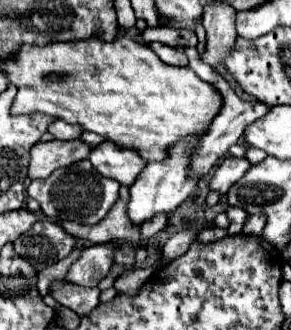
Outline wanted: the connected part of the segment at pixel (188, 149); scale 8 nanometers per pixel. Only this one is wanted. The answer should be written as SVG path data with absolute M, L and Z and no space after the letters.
M188 140L188 144L180 144L180 148L172 148L168 160L162 162L150 162L146 170L140 174L140 178L130 188L130 200L128 200L128 218L134 226L140 226L148 220L152 220L156 214L170 214L174 212L196 188L196 180L188 180L188 164L186 160L192 156L192 148L200 144L200 140Z

